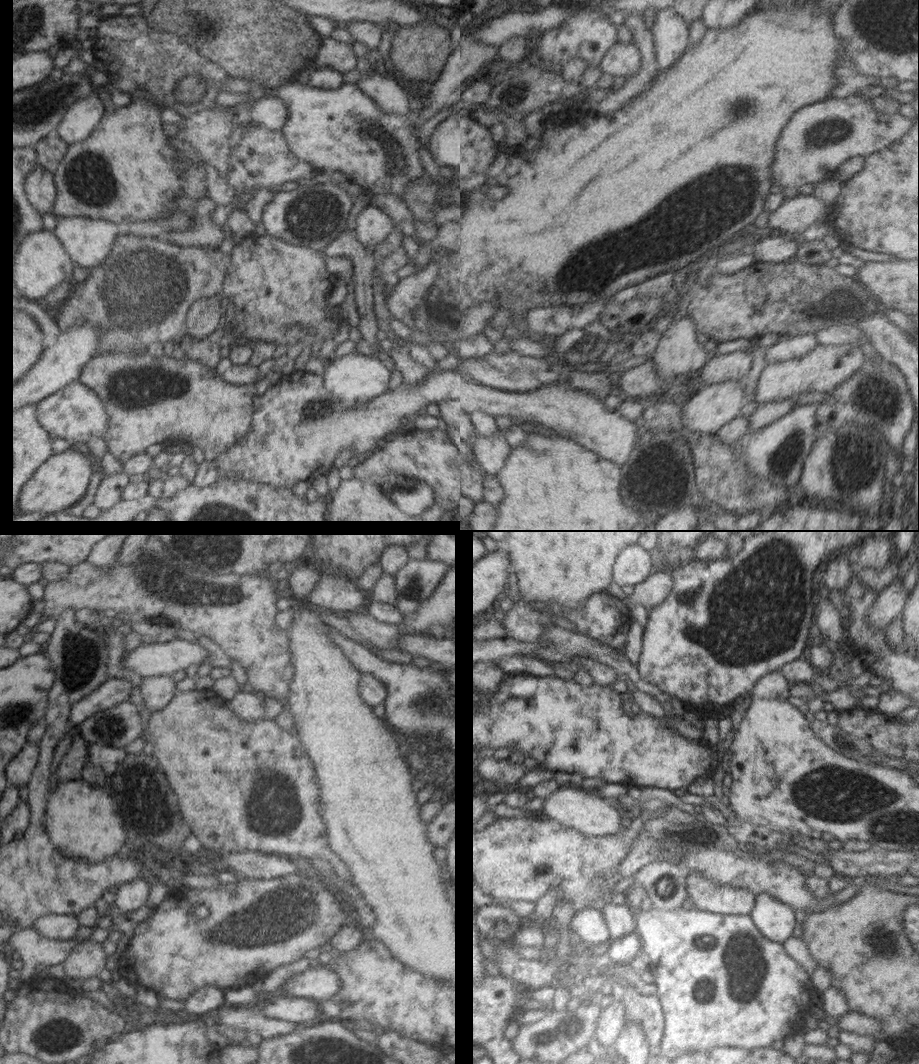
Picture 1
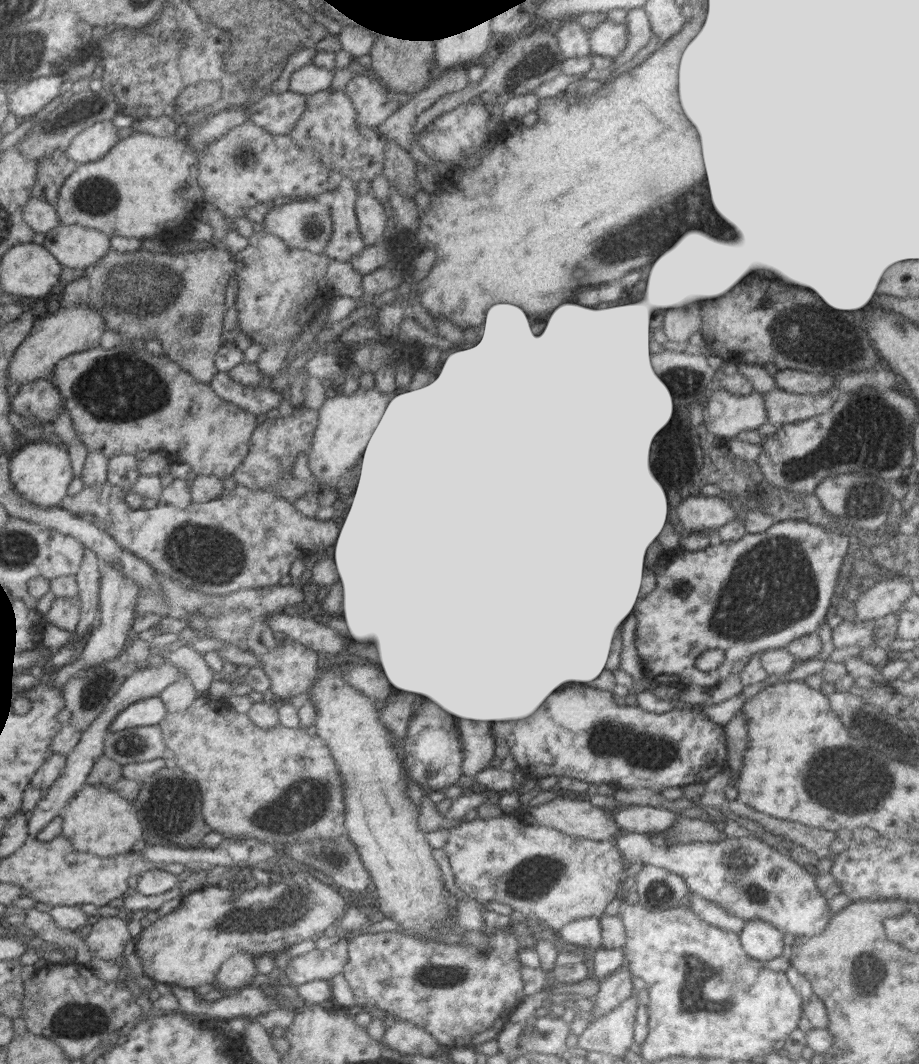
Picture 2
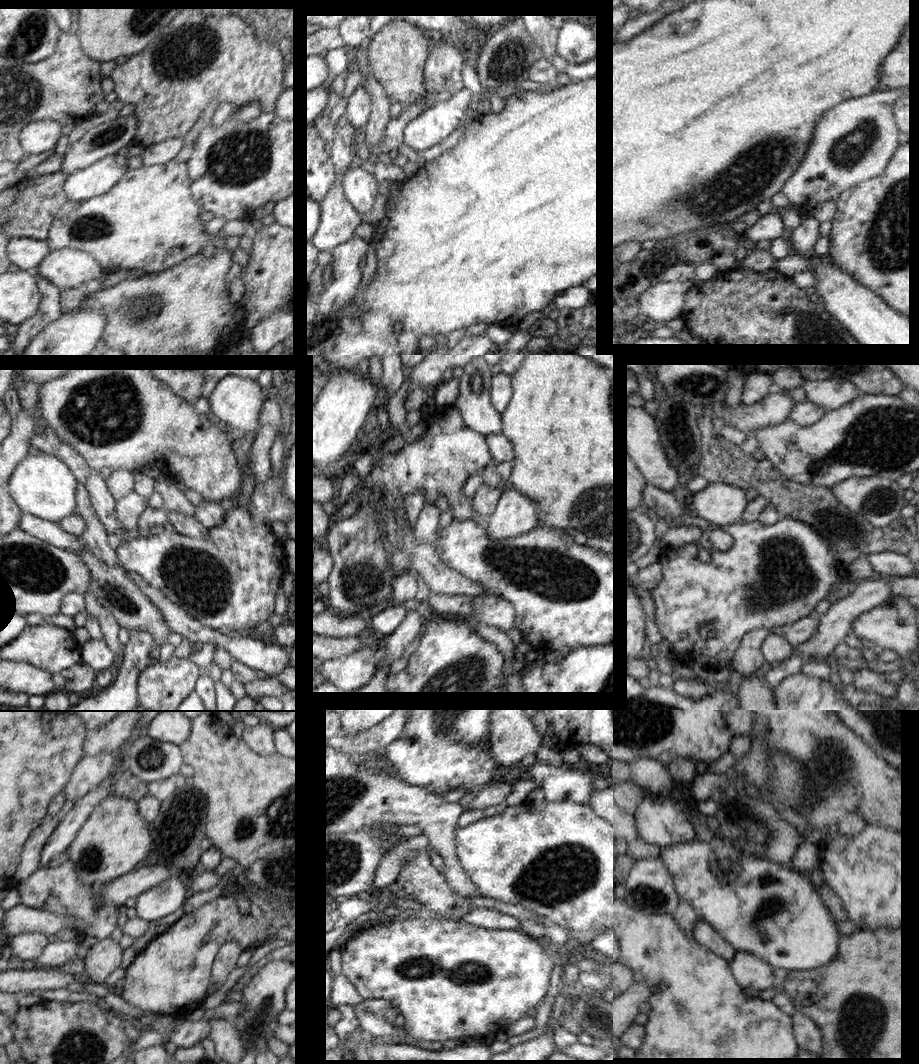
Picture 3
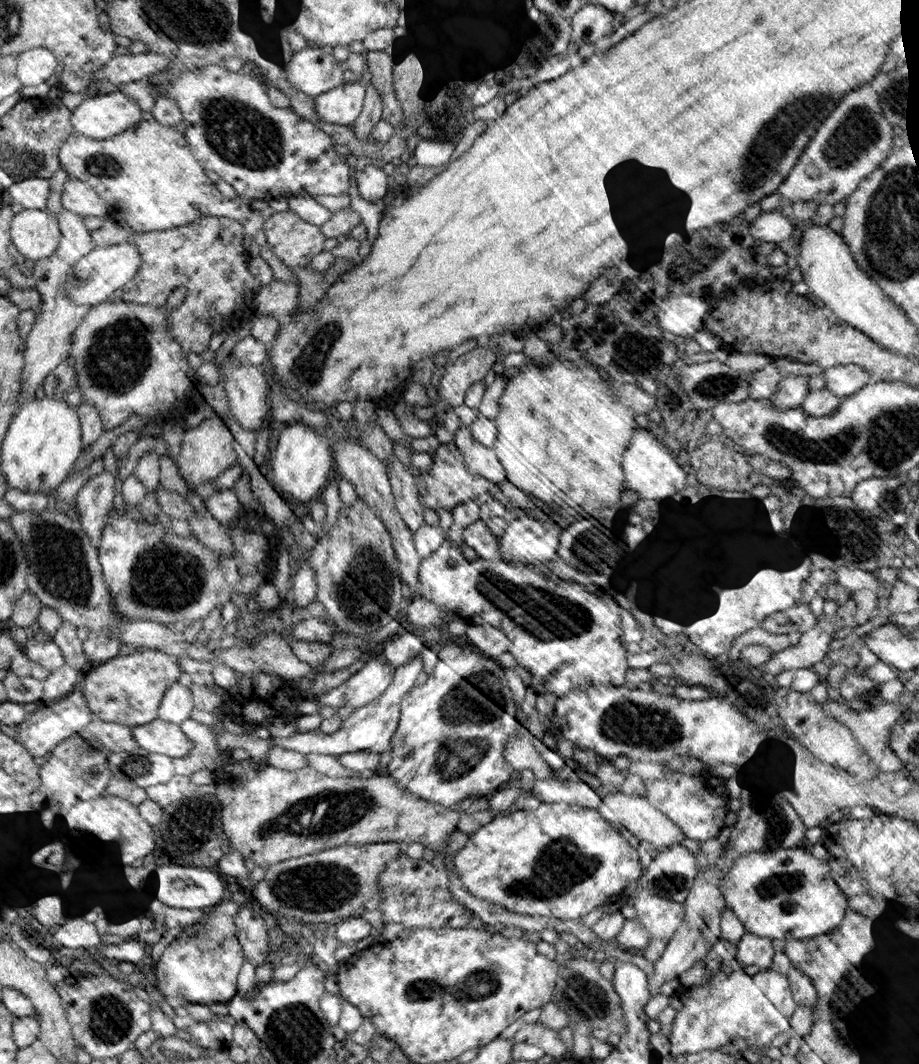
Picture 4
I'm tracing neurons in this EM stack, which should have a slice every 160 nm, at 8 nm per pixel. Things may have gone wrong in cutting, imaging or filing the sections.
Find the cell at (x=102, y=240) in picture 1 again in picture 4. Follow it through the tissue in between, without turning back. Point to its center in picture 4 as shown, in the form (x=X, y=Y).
(x=77, y=196)

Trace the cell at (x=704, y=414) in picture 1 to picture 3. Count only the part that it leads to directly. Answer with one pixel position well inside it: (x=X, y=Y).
(x=774, y=410)

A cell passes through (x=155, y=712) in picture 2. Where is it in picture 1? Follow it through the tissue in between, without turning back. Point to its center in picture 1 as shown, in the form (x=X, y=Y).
(x=113, y=690)

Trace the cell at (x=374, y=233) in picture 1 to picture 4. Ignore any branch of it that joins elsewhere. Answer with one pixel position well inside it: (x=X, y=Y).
(x=372, y=183)

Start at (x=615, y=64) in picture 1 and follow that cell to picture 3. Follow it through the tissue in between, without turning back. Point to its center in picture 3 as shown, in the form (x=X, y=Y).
(x=578, y=42)

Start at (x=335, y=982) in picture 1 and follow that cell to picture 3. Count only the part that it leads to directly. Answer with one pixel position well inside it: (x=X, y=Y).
(x=264, y=997)

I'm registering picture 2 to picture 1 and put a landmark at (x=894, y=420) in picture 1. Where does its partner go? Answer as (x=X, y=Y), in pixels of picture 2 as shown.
(x=884, y=458)

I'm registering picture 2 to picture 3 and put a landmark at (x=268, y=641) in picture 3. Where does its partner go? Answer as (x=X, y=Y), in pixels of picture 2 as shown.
(x=276, y=607)

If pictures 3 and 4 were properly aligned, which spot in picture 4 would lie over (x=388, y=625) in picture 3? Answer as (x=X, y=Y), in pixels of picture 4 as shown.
(x=397, y=648)

